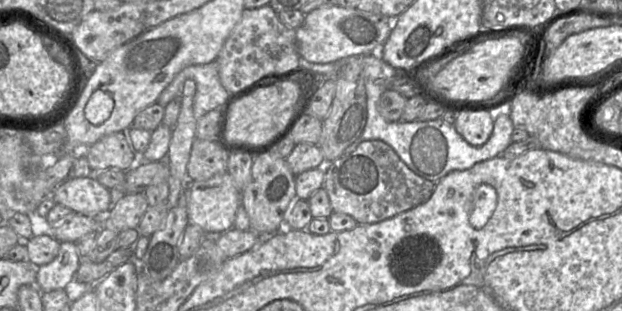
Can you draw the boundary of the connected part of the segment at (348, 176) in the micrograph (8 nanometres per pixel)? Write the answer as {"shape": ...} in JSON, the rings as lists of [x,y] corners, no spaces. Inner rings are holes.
{"shape":[[[366,140],[351,153],[325,164],[326,189],[333,213],[352,216],[357,224],[376,223],[426,202],[434,182],[414,173],[395,150],[382,140]]]}

